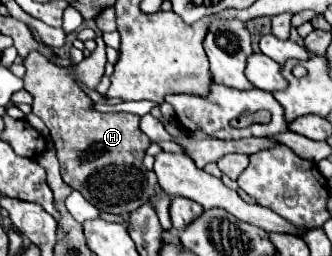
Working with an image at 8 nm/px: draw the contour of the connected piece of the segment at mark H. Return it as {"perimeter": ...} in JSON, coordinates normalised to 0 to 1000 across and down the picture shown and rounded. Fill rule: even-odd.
{"perimeter":[[[96,199],[72,230],[72,348],[102,379],[96,434],[139,480],[151,504],[151,535],[163,551],[163,574],[175,590],[181,652],[187,652],[187,699],[229,746],[241,746],[277,801],[301,801],[301,824],[319,832],[349,832],[349,840],[386,840],[410,824],[422,801],[452,785],[452,770],[470,746],[470,684],[464,668],[434,660],[428,613],[434,590],[452,566],[452,543],[422,512],[416,480],[422,457],[398,441],[295,441],[271,410],[271,379],[241,355],[241,340],[223,324],[223,309],[205,293],[199,270],[151,246],[120,199]]]}

